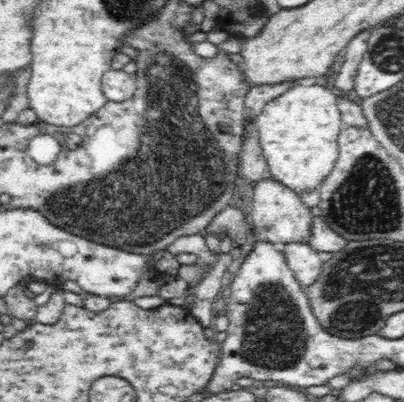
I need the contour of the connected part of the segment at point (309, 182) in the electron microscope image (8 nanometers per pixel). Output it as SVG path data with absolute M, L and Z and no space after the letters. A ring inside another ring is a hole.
M296 85L272 99L255 121L258 139L267 160L269 176L301 196L318 190L338 159L338 138L344 129L338 95L321 85Z

